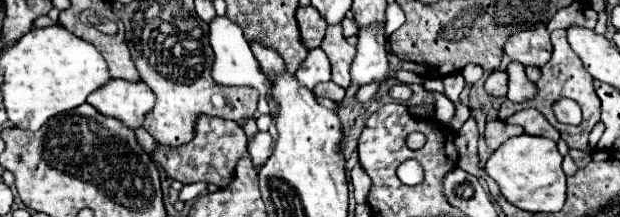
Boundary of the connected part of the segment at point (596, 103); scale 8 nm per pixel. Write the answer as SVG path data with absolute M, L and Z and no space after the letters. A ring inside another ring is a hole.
M564 29L552 31L552 47L552 59L548 61L548 65L542 67L542 77L540 77L540 81L538 81L538 89L540 89L540 91L538 91L536 99L534 99L530 105L508 105L508 101L504 101L504 103L500 105L500 109L498 109L498 117L504 121L504 119L512 117L512 113L518 113L518 111L522 111L522 109L526 109L526 107L534 107L534 109L538 109L538 111L560 131L562 139L568 143L570 149L580 149L580 151L586 151L586 153L594 153L594 151L590 149L590 145L588 145L588 135L590 135L592 127L600 121L600 99L598 99L598 95L596 95L596 91L594 91L594 85L592 85L594 79L592 79L592 75L584 69L582 61L580 61L580 59L574 55L574 51L570 49L570 45L568 45L568 41L566 41L566 31L564 31ZM562 97L570 97L570 99L574 99L574 101L582 107L584 119L582 119L580 125L562 125L562 123L554 117L552 105L554 105L558 99L562 99Z

